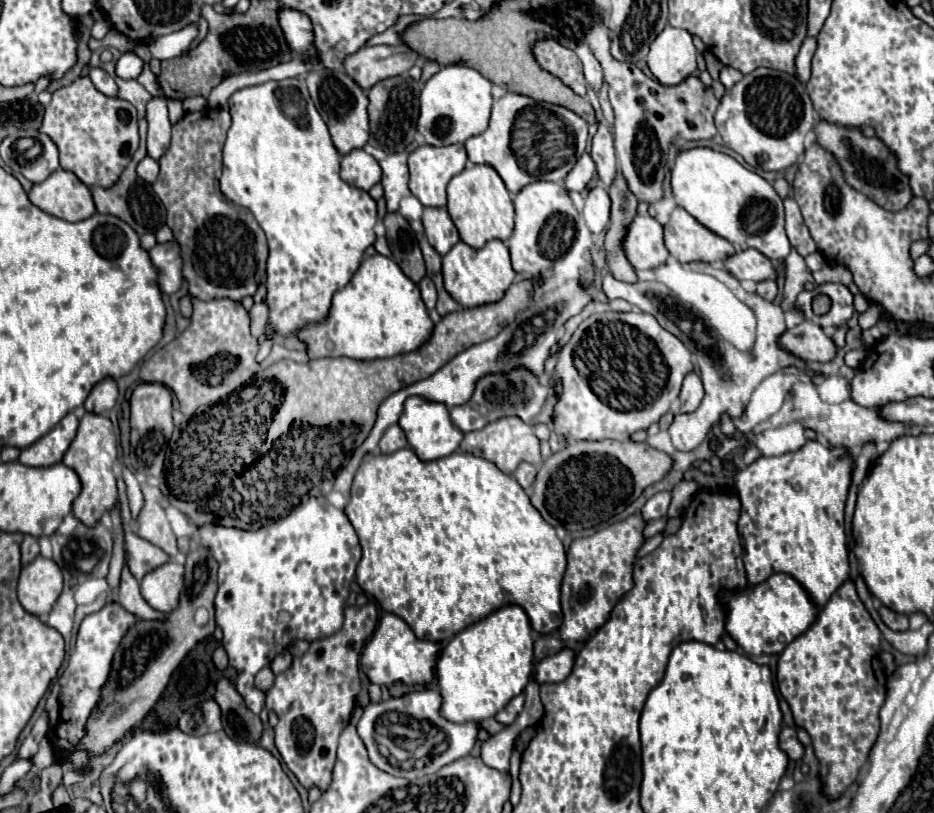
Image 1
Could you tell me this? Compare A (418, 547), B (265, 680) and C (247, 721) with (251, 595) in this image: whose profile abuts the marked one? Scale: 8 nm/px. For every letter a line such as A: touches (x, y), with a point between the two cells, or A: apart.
A: touches (357, 537)
B: touches (255, 676)
C: touches (244, 701)

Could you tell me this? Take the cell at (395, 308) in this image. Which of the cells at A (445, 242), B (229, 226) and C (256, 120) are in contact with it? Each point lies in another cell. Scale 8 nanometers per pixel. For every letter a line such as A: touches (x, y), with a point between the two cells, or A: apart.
A: apart
B: apart
C: touches (331, 300)

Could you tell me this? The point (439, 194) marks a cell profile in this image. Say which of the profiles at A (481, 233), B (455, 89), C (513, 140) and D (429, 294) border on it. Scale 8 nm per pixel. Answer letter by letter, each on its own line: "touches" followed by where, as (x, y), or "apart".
A: touches (449, 182)
B: touches (444, 145)
C: touches (466, 151)
D: apart

